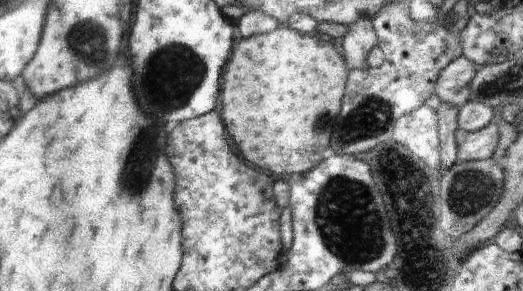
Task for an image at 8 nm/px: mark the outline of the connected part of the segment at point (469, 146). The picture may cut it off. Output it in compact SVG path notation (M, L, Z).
M495 119L478 130L478 132L466 132L460 128L455 132L455 140L458 146L458 161L486 160L496 150L498 144L498 121Z

